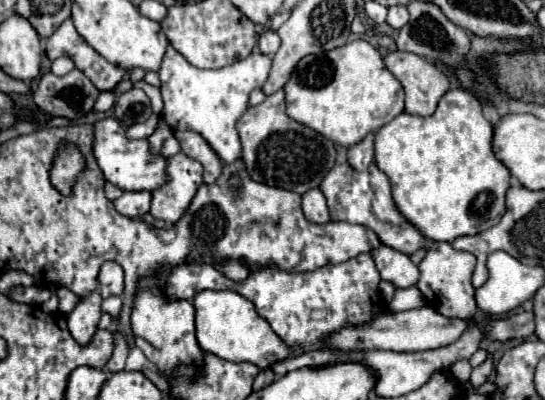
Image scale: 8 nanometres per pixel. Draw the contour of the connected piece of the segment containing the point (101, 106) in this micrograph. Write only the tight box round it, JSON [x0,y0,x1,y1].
[94,92,116,112]

